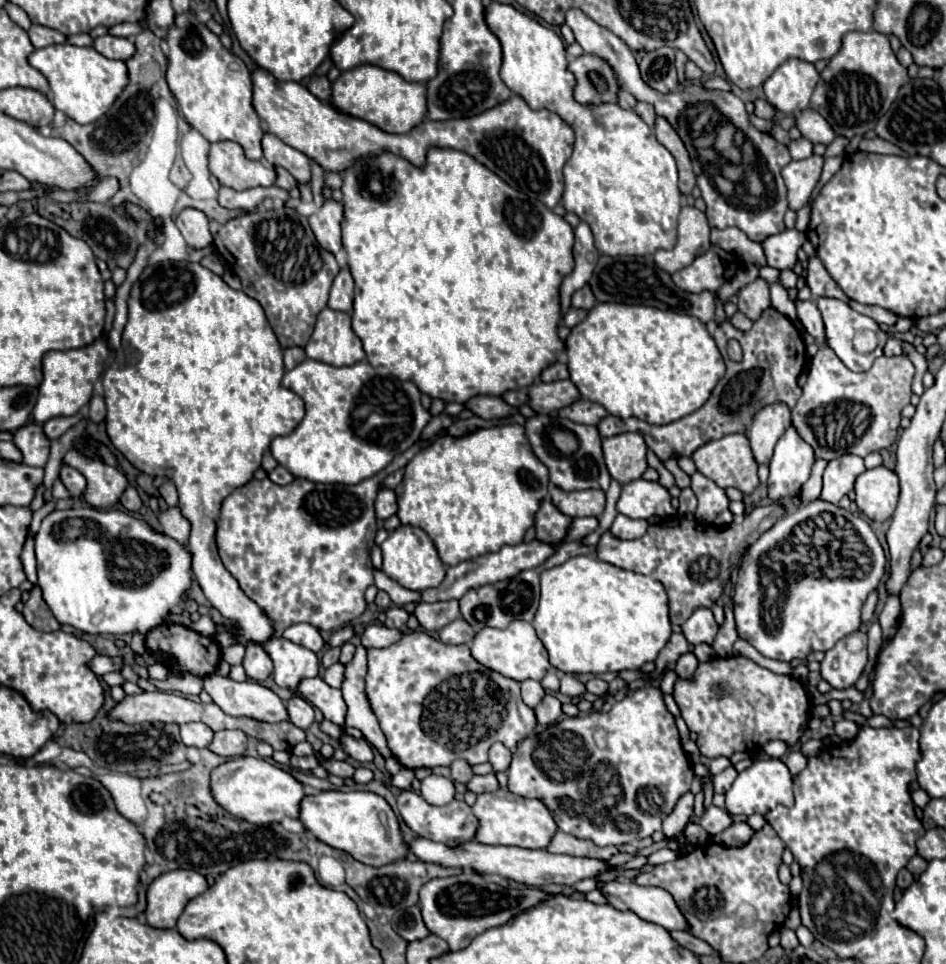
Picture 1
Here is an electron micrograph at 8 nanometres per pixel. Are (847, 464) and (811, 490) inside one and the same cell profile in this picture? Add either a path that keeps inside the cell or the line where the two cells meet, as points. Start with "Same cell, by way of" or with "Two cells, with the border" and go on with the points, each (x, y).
Two cells, with the border (821, 498), (823, 487), (823, 472), (827, 467), (827, 462)

